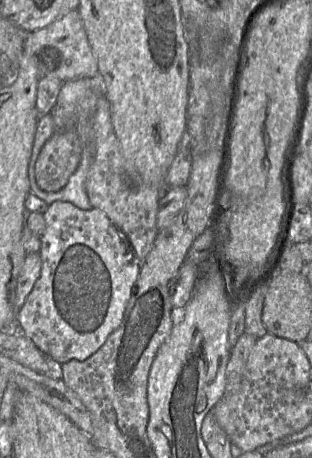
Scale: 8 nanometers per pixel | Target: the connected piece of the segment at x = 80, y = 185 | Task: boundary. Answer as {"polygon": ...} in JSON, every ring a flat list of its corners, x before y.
{"polygon":[[95,142,94,145,83,145,81,160,76,171,71,175,68,183,61,190,56,192,47,192,38,186,35,178,36,161,33,161,31,167,28,167,29,192,45,201,48,205,54,201,65,201,83,210,92,209,93,206,86,192,86,179,94,156]]}

